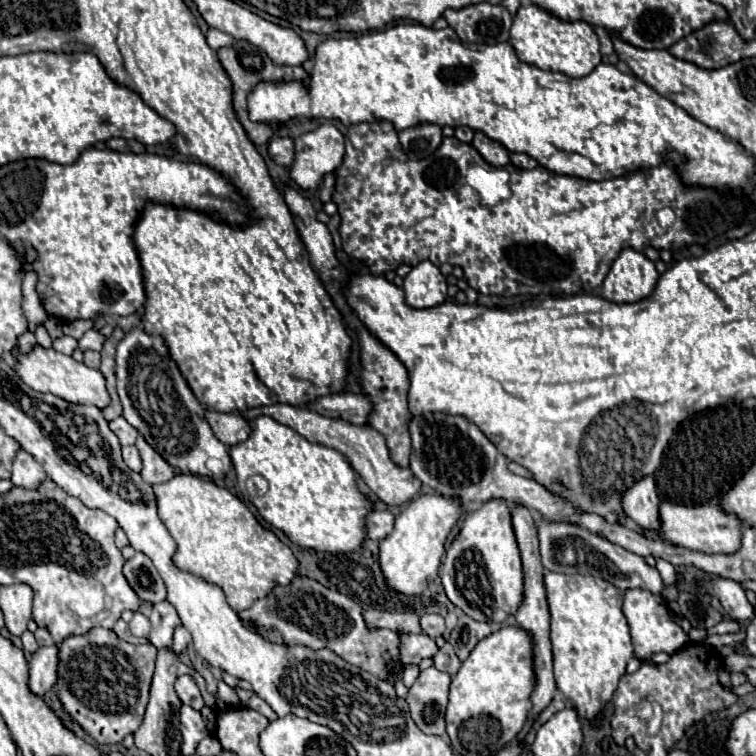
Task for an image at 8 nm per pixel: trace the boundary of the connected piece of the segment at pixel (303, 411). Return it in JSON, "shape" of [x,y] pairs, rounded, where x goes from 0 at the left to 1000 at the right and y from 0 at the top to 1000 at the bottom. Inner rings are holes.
{"shape":[[[364,533],[364,536],[353,536],[353,538],[335,538],[335,541],[321,544],[319,549],[324,554],[337,554],[345,546],[361,552],[372,562],[385,565],[388,570],[393,570],[396,575],[401,575],[403,581],[409,581],[414,586],[425,586],[430,591],[438,591],[438,594],[446,594],[448,599],[454,599],[462,607],[462,612],[472,620],[478,634],[488,642],[488,647],[512,668],[538,665],[557,647],[557,636],[552,636],[552,631],[546,631],[544,618],[528,618],[517,607],[509,578],[501,570],[496,570],[491,562],[467,562],[456,554],[422,549],[422,546],[411,544],[409,538],[388,538],[388,536],[377,536],[377,533]]]}

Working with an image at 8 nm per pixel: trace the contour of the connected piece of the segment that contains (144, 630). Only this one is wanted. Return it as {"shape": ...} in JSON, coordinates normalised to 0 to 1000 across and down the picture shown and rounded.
{"shape":[[[179,811],[176,813],[176,819],[171,821],[171,832],[173,832],[173,837],[176,840],[181,840],[181,843],[194,843],[197,840],[197,832],[200,832],[200,824],[197,824],[197,819],[189,813],[189,811]]]}

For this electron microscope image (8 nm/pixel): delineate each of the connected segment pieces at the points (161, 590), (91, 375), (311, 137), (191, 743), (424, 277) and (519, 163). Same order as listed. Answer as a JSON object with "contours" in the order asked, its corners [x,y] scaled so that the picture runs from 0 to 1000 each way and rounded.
{"contours":[[[[181,731],[176,739],[165,742],[163,761],[184,792],[200,800],[218,795],[218,774],[213,769],[213,761],[189,731]]],[[[46,459],[38,470],[25,470],[20,485],[22,496],[46,517],[54,520],[70,520],[89,533],[102,533],[102,536],[126,536],[128,541],[139,541],[147,536],[147,522],[142,520],[139,512],[139,499],[134,499],[134,491],[112,485],[110,480],[102,480],[97,472],[81,470],[70,462],[57,462]]],[[[427,163],[417,173],[390,184],[393,208],[385,218],[385,234],[398,250],[417,250],[427,231],[451,221],[456,205],[456,181],[451,173]]],[[[239,933],[239,970],[242,970],[242,999],[255,999],[261,983],[274,972],[274,954],[266,943],[250,933]]],[[[560,345],[541,358],[533,374],[536,398],[549,409],[575,406],[591,393],[591,372],[578,351]]],[[[676,202],[676,216],[687,224],[708,224],[713,216],[694,202]]]]}

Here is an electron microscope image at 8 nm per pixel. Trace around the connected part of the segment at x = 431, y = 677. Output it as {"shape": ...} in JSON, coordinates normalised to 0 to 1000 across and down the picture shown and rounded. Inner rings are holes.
{"shape":[[[575,882],[557,888],[546,909],[541,911],[538,930],[544,951],[565,972],[589,972],[589,940],[594,922],[597,896]]]}

